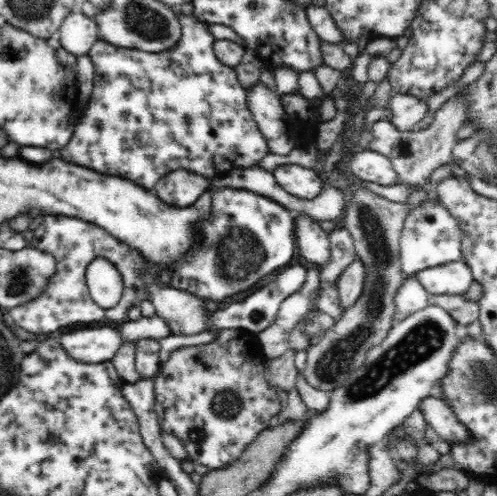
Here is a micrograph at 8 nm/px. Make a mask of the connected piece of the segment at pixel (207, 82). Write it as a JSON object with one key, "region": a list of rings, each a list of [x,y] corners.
{"region":[[[177,6],[171,7],[170,9],[180,21],[182,33],[180,40],[176,42],[176,46],[170,48],[170,50],[162,50],[156,53],[144,52],[142,50],[119,47],[102,39],[92,45],[88,55],[95,68],[93,91],[91,92],[88,104],[86,104],[87,109],[85,110],[84,117],[82,116],[77,119],[75,131],[70,142],[61,150],[61,158],[67,163],[85,166],[96,172],[107,174],[110,177],[123,178],[151,191],[160,178],[178,169],[188,169],[196,174],[214,179],[236,168],[241,169],[256,166],[269,153],[269,146],[267,145],[266,139],[262,132],[260,132],[257,122],[248,109],[247,94],[238,82],[235,67],[226,66],[215,55],[214,49],[212,48],[215,38],[210,33],[208,24],[200,21],[194,15],[188,16],[182,13]]]}

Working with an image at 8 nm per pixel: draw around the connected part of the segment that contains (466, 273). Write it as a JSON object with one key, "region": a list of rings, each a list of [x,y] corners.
{"region":[[[463,259],[421,270],[413,274],[412,278],[420,281],[432,295],[463,295],[474,282],[470,267]]]}

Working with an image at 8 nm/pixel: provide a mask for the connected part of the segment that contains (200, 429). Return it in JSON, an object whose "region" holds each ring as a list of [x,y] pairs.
{"region":[[[222,329],[215,342],[172,352],[155,381],[155,409],[161,430],[180,440],[190,460],[214,470],[231,465],[280,410],[280,398],[266,379],[266,360],[258,334],[244,329]]]}

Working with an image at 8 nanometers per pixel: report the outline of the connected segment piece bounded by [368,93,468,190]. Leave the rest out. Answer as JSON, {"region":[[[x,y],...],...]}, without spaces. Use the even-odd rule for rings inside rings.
{"region":[[[460,93],[458,98],[454,96],[448,99],[436,111],[434,120],[427,129],[403,131],[390,121],[379,120],[371,125],[373,138],[368,148],[389,158],[400,182],[411,184],[416,189],[429,189],[428,180],[432,172],[454,159],[452,149],[457,143],[455,136],[465,122],[466,110],[468,110],[467,96]]]}

